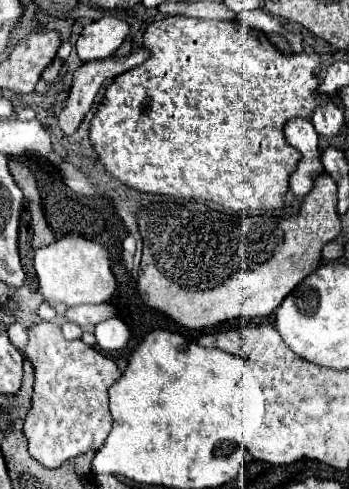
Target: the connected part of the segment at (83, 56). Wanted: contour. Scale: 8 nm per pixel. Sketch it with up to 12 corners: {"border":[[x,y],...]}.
{"border":[[102,17],[76,41],[80,61],[106,59],[128,35],[128,25]]}

